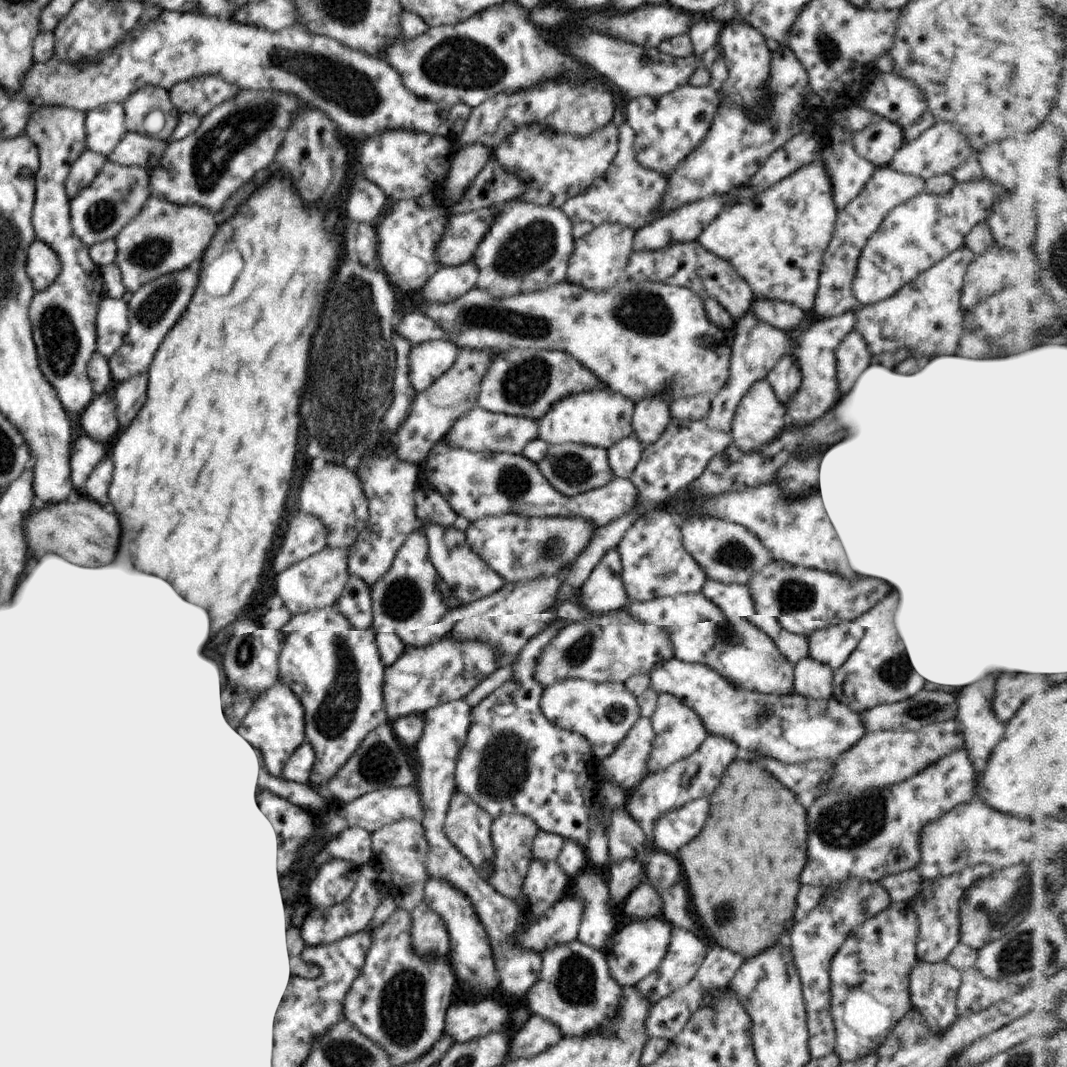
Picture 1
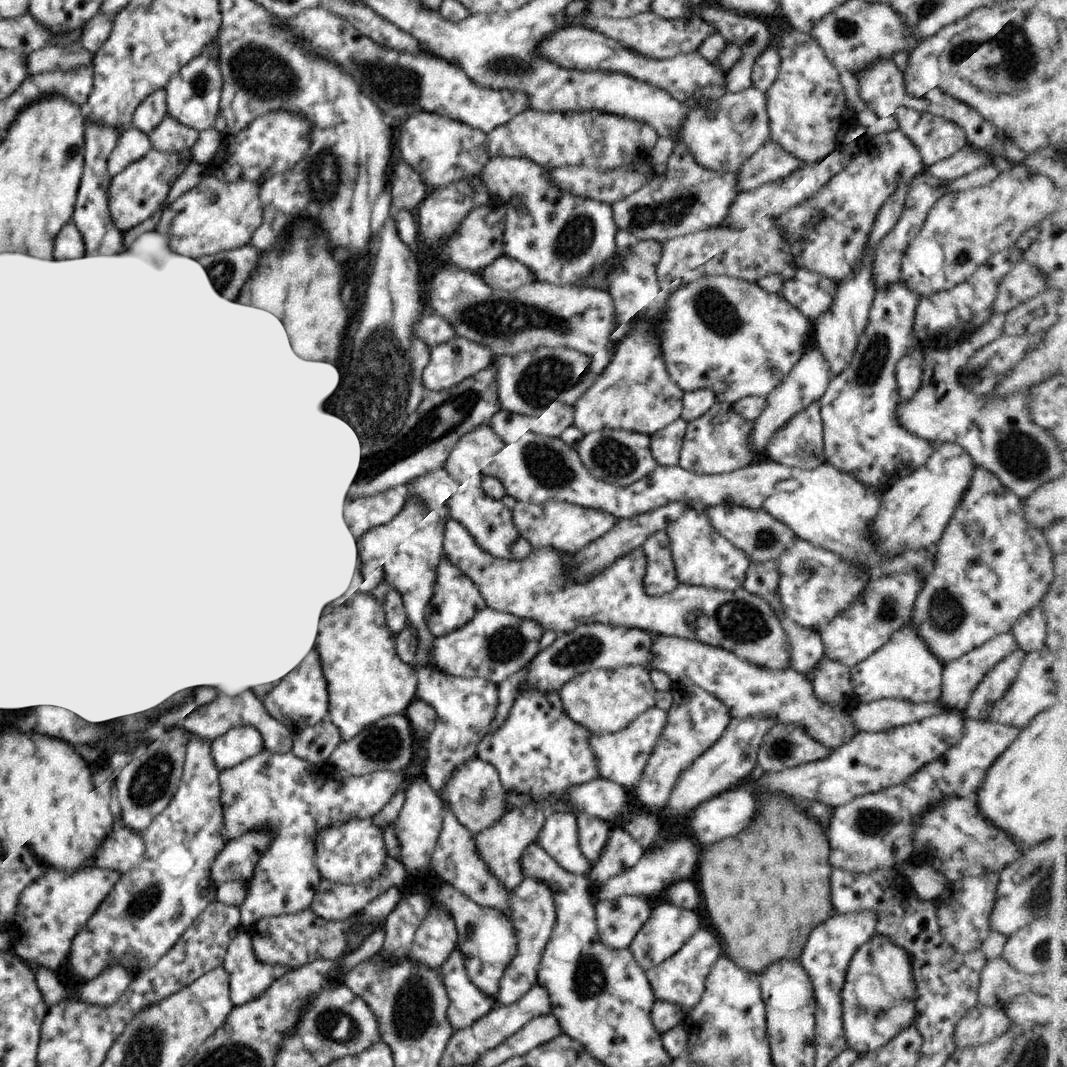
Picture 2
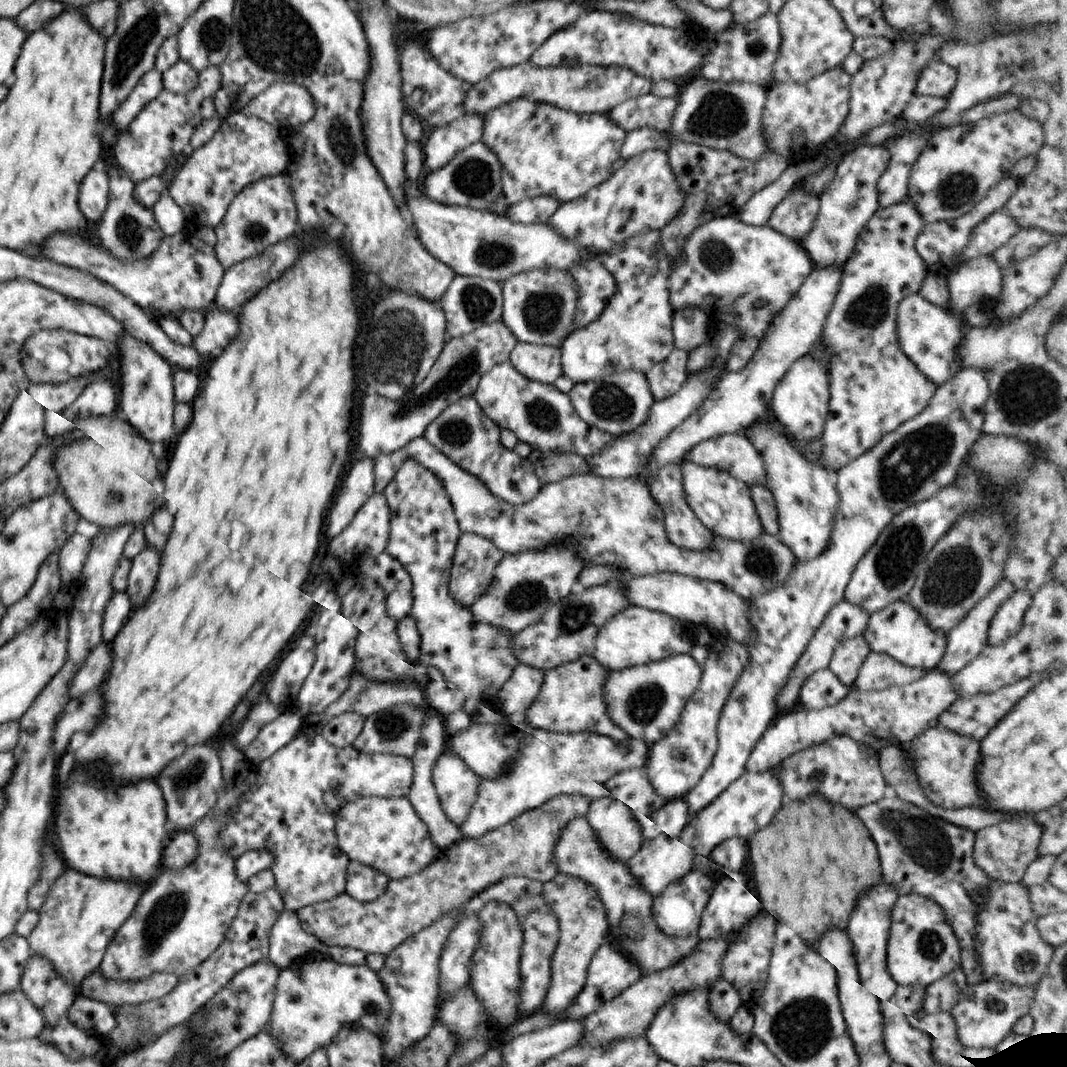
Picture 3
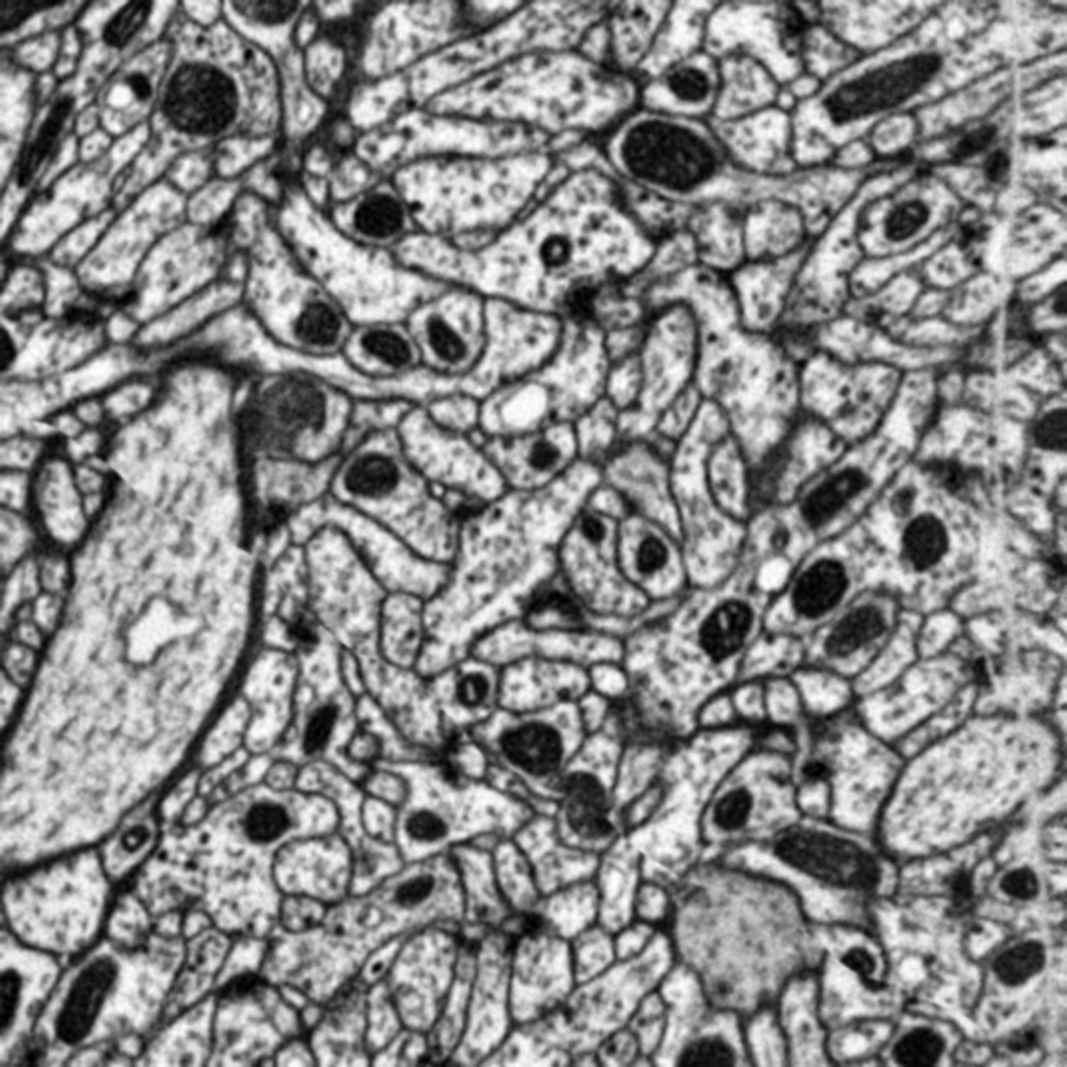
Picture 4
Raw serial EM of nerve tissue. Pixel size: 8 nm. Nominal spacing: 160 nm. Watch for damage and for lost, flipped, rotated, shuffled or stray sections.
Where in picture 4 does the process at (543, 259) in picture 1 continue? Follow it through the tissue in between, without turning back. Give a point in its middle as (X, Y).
(449, 196)

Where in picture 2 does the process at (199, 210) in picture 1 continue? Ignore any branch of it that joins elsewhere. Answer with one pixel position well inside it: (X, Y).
(215, 216)

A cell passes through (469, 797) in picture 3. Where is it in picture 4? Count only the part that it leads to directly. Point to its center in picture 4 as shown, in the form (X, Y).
(379, 817)

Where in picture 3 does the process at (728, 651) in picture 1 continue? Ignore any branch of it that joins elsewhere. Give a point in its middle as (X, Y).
(621, 524)

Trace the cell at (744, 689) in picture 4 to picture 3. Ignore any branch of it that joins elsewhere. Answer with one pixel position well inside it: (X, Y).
(847, 661)

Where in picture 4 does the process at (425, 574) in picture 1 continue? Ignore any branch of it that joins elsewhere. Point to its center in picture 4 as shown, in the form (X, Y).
(402, 616)

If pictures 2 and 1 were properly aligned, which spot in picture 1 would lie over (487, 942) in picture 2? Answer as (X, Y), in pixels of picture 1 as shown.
(468, 957)

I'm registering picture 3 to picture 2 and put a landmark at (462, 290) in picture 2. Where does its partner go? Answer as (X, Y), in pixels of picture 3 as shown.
(474, 235)

